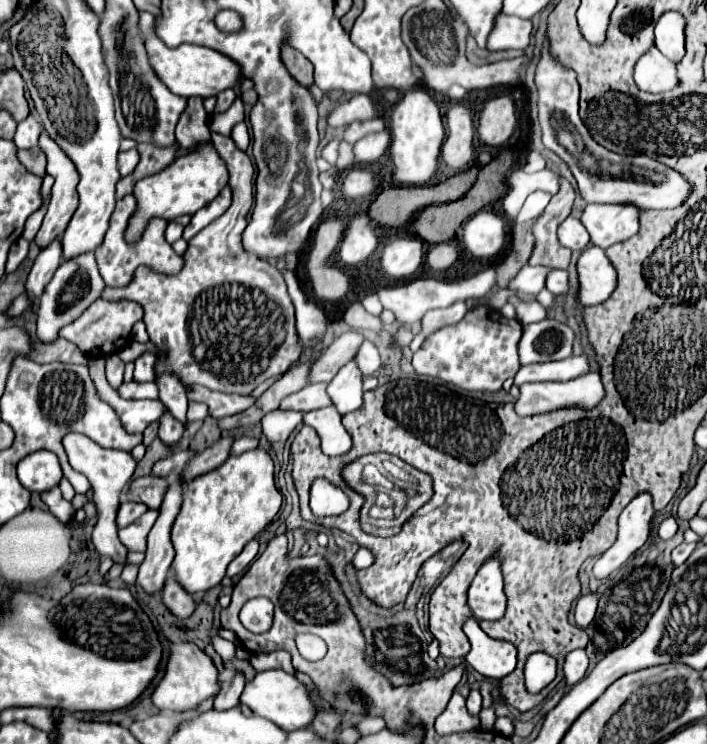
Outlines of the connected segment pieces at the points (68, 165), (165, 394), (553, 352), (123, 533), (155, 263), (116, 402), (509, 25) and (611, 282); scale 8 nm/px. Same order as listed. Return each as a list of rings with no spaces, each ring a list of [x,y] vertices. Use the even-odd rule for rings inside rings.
[[[42,130],[40,138],[38,138],[38,146],[48,156],[46,172],[56,180],[52,186],[52,198],[48,204],[48,212],[34,238],[34,242],[40,248],[44,248],[66,230],[66,226],[74,214],[74,210],[78,206],[76,182],[80,180],[80,176],[76,174],[76,166],[72,166],[72,160],[64,154],[64,150],[60,150],[60,146],[56,146],[56,142],[52,142],[52,138],[48,138],[46,130]]]
[[[168,372],[156,374],[156,386],[160,390],[160,400],[168,406],[168,410],[172,412],[172,416],[186,426],[186,422],[188,422],[186,420],[188,398],[186,398],[184,386],[178,382],[176,376],[172,376]]]
[[[552,318],[526,324],[518,346],[520,364],[536,364],[568,358],[572,356],[574,338],[576,334],[568,324]]]
[[[148,510],[144,516],[140,516],[136,522],[132,522],[130,526],[122,528],[118,532],[122,544],[130,550],[130,552],[146,552],[146,536],[152,530],[154,522],[158,518],[156,510]]]
[[[126,194],[124,198],[120,198],[116,202],[116,210],[112,212],[112,218],[110,218],[110,228],[104,236],[104,242],[96,248],[96,262],[98,262],[98,268],[100,268],[100,274],[104,278],[104,282],[108,286],[124,286],[126,282],[132,280],[132,274],[138,266],[150,266],[152,270],[156,272],[164,272],[164,274],[176,274],[180,268],[182,268],[182,258],[172,250],[172,246],[166,242],[164,238],[164,230],[168,226],[166,220],[160,220],[160,218],[152,218],[146,232],[144,232],[144,238],[142,242],[138,244],[126,244],[124,242],[124,228],[126,228],[126,222],[128,222],[128,216],[132,214],[132,202],[134,196],[132,194]]]
[[[104,358],[88,360],[88,368],[92,374],[92,382],[96,386],[96,392],[100,394],[100,398],[104,398],[104,402],[108,402],[116,410],[116,414],[118,414],[124,430],[128,430],[128,434],[142,434],[150,422],[154,422],[162,416],[164,404],[160,400],[124,400],[124,398],[120,398],[120,394],[108,384],[108,380],[104,376],[104,366],[106,366]]]
[[[498,14],[496,26],[488,38],[488,50],[524,50],[530,44],[532,20],[522,20],[516,16]]]
[[[590,246],[580,254],[578,276],[582,306],[596,306],[616,290],[616,268],[598,246]]]

